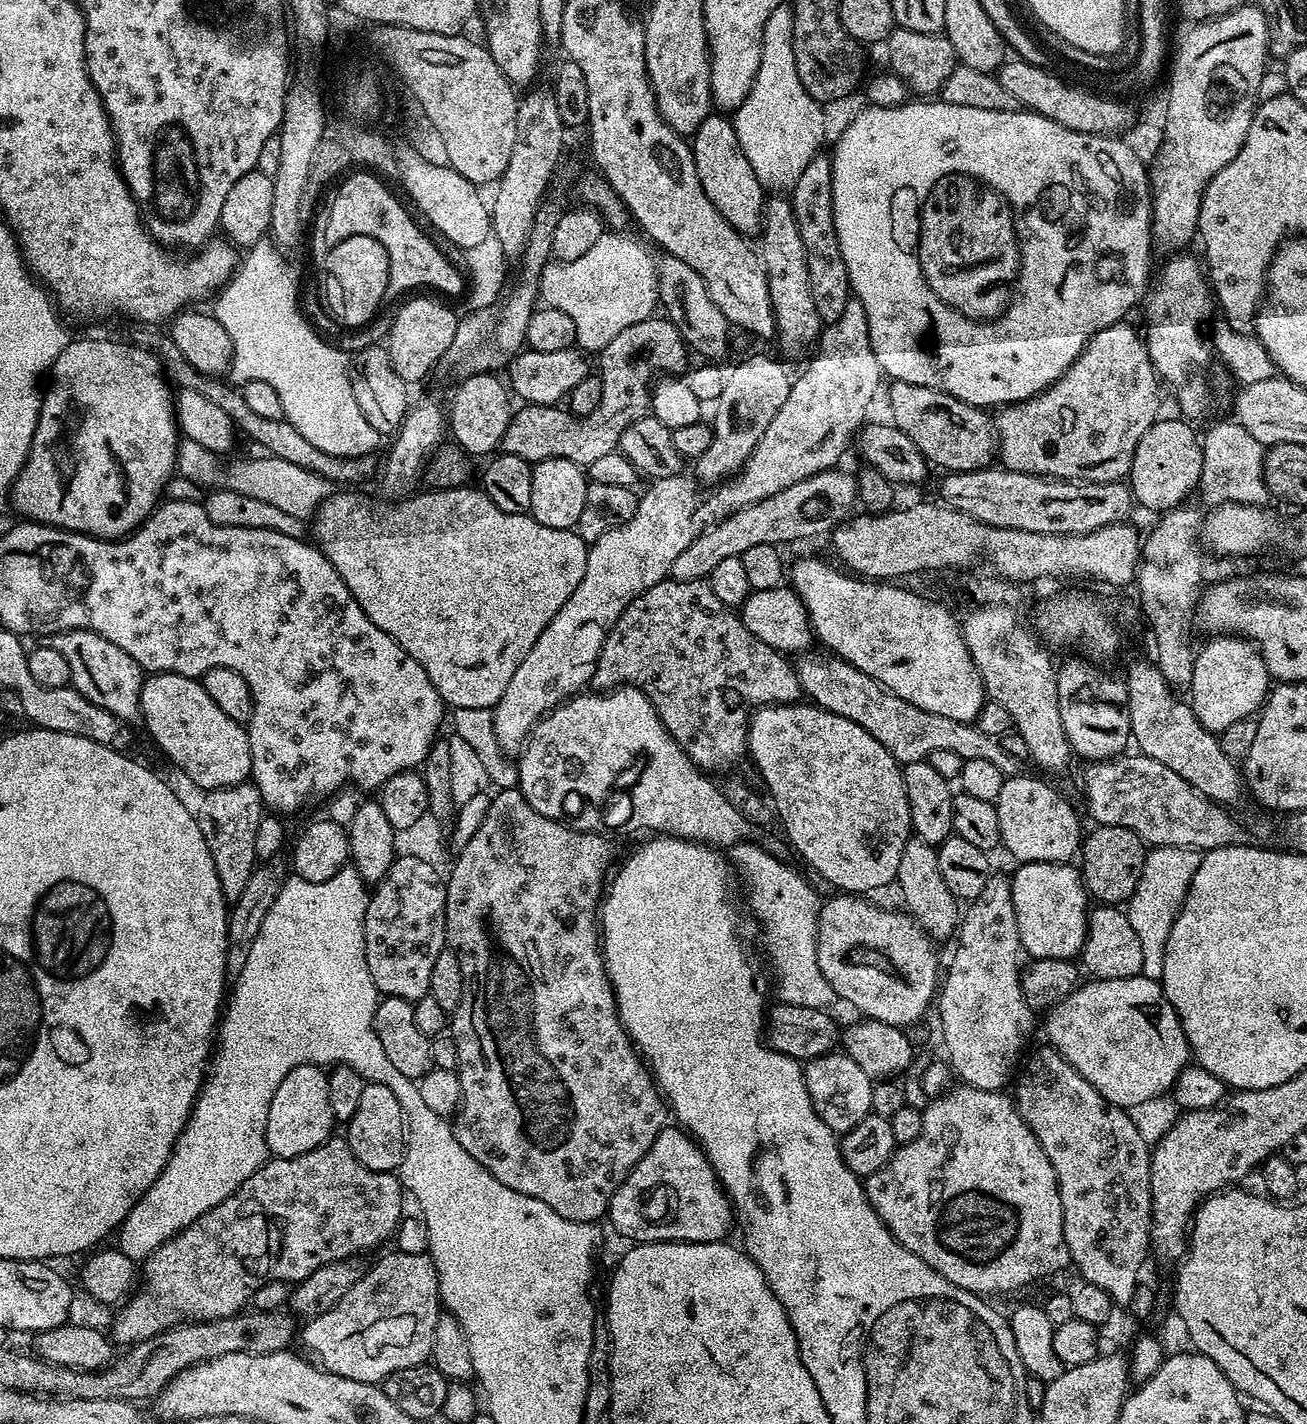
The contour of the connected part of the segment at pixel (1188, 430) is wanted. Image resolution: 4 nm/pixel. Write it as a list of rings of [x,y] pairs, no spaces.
[[[1180,418],[1164,419],[1157,419],[1150,430],[1142,434],[1142,442],[1138,442],[1138,450],[1134,450],[1130,473],[1130,491],[1135,503],[1155,514],[1183,505],[1189,499],[1187,496],[1197,491],[1203,466],[1202,440],[1198,434],[1196,437],[1193,425]]]

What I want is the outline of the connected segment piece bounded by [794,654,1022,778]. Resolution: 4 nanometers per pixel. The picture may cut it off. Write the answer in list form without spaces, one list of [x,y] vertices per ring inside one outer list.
[[[801,655],[797,659],[800,661],[795,661],[794,664],[803,695],[818,708],[824,708],[842,718],[850,718],[850,722],[858,722],[858,726],[862,726],[866,734],[874,734],[874,738],[878,738],[878,742],[882,742],[882,746],[886,746],[886,750],[890,750],[892,757],[902,766],[910,762],[927,760],[930,754],[934,754],[934,750],[954,750],[954,754],[958,754],[958,758],[964,761],[970,758],[983,758],[985,762],[998,766],[998,770],[1002,770],[1006,778],[1017,775],[1021,771],[1022,761],[1006,754],[1003,743],[995,736],[982,734],[982,730],[976,727],[975,723],[967,724],[958,722],[954,718],[942,718],[942,714],[930,714],[930,710],[922,710],[914,706],[914,702],[906,702],[906,698],[898,698],[898,694],[894,694],[874,678],[862,674],[862,670],[858,670],[852,664],[847,664],[844,660],[839,658],[823,660],[820,656],[812,655]]]

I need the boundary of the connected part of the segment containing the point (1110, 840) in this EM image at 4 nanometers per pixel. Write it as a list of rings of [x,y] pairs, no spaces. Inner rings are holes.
[[[1101,824],[1093,829],[1089,836],[1087,833],[1083,837],[1084,861],[1079,861],[1078,864],[1084,878],[1085,889],[1089,897],[1100,904],[1123,905],[1134,894],[1142,878],[1146,845],[1138,838],[1138,834],[1134,834],[1134,830],[1126,830],[1122,826]]]

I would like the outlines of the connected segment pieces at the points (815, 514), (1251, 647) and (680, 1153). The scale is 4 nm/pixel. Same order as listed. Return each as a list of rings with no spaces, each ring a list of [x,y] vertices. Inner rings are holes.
[[[840,471],[815,472],[804,480],[794,482],[794,486],[786,486],[786,490],[759,500],[705,528],[698,538],[694,538],[694,542],[690,542],[690,546],[686,546],[686,550],[682,550],[682,554],[678,554],[678,558],[674,558],[671,579],[678,582],[707,581],[718,562],[740,556],[750,550],[750,546],[785,546],[791,540],[808,540],[823,532],[824,535],[831,533],[833,528],[853,515],[852,507],[858,504],[856,476]]]
[[[1220,634],[1209,640],[1212,641],[1201,652],[1199,649],[1195,653],[1190,703],[1198,722],[1202,722],[1206,730],[1219,734],[1234,722],[1242,722],[1259,713],[1270,691],[1270,677],[1268,667],[1260,656],[1259,648],[1251,640],[1239,634]]]
[[[665,1126],[658,1134],[658,1138],[654,1142],[654,1146],[650,1150],[646,1150],[644,1155],[633,1168],[628,1172],[628,1176],[616,1187],[616,1193],[612,1195],[612,1201],[608,1203],[606,1213],[607,1219],[612,1219],[612,1224],[625,1236],[626,1239],[632,1240],[636,1244],[660,1244],[664,1240],[671,1240],[682,1244],[718,1244],[725,1239],[724,1236],[731,1230],[732,1224],[734,1228],[734,1209],[729,1201],[728,1193],[724,1191],[723,1184],[716,1176],[716,1172],[712,1169],[712,1163],[706,1158],[705,1154],[699,1148],[699,1145],[679,1126]]]

